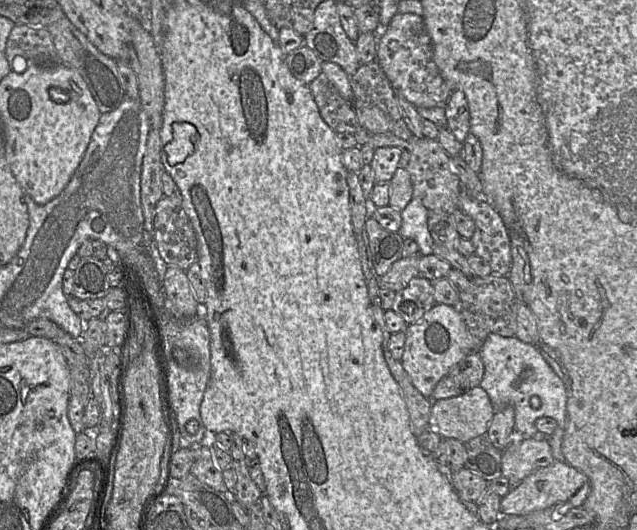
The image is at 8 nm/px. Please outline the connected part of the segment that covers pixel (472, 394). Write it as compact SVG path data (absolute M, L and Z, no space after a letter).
M479 386L463 391L460 395L432 402L429 425L443 439L453 438L461 443L487 433L494 415L488 394Z

